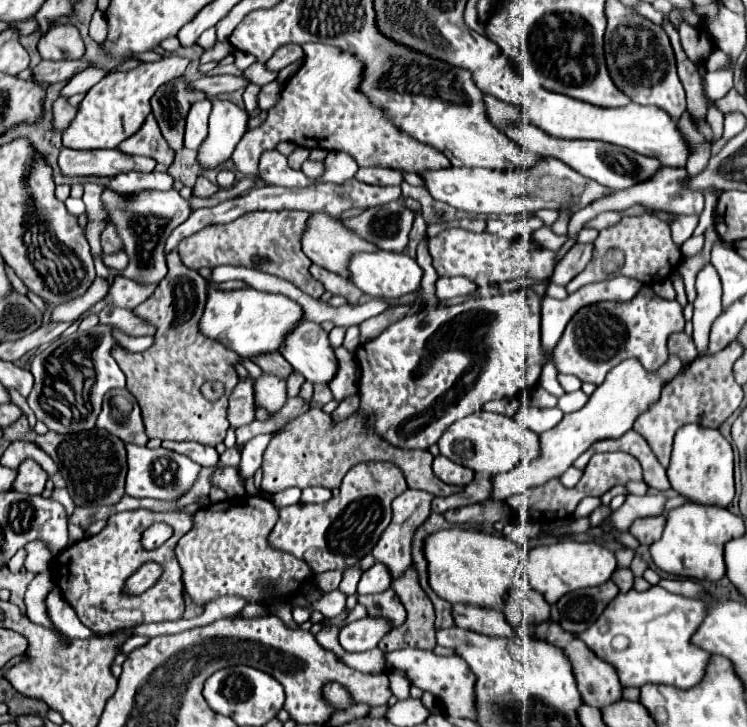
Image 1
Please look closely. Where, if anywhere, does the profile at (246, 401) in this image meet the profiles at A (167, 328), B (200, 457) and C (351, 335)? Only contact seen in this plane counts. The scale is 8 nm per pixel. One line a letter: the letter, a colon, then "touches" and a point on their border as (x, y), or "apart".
A: touches (227, 403)
B: apart
C: apart

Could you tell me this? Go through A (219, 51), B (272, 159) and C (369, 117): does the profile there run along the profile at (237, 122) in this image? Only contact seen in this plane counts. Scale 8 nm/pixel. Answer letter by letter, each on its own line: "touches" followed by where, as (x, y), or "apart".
A: apart
B: apart
C: touches (237, 143)

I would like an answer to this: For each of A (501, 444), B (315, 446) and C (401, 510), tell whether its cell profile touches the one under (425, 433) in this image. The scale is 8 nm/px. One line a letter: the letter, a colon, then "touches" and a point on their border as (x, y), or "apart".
A: touches (456, 420)
B: touches (383, 439)
C: apart

